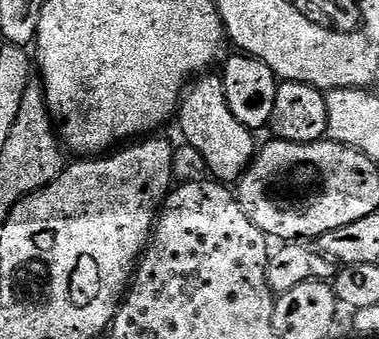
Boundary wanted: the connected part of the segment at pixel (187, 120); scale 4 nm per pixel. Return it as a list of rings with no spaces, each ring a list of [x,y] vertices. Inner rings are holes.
[[[204,73],[186,88],[179,104],[177,124],[183,130],[187,143],[203,158],[203,163],[212,171],[214,178],[224,185],[234,184],[242,179],[247,168],[255,159],[257,142],[253,131],[237,121],[229,101],[223,80],[218,74]]]

